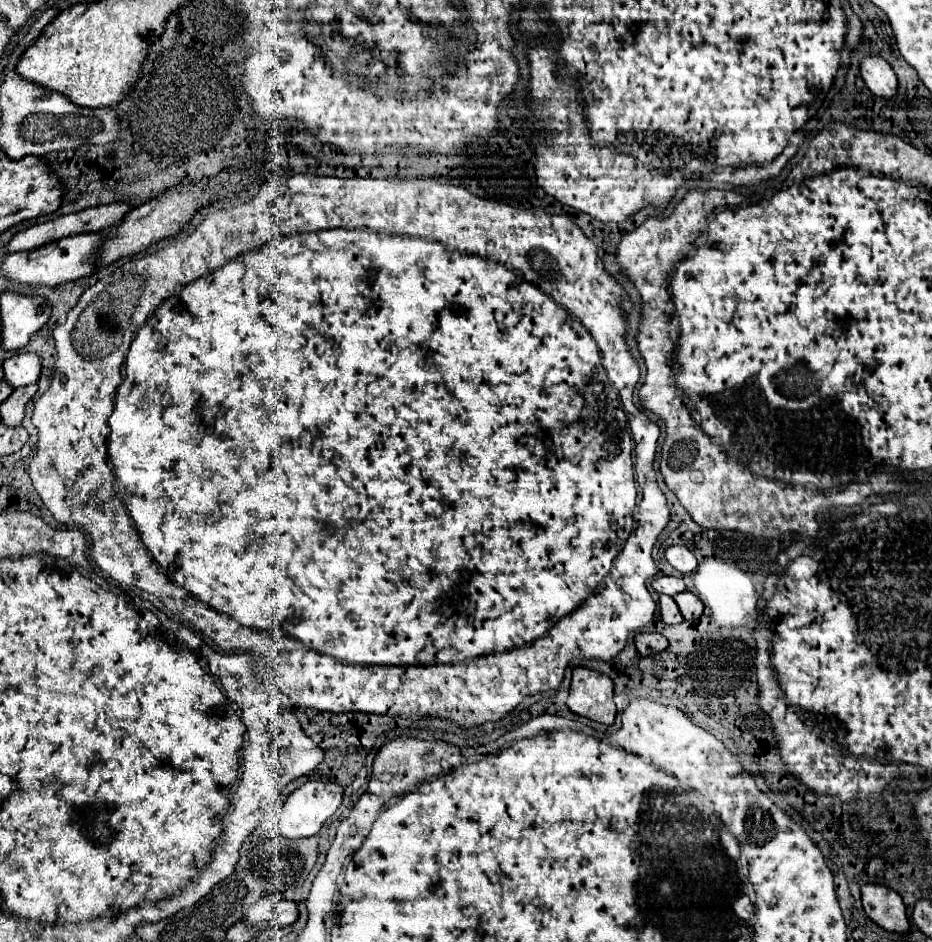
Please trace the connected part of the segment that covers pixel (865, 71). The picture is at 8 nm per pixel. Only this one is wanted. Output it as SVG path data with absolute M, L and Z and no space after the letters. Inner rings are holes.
M874 53L864 55L864 59L860 61L860 75L874 95L892 97L896 93L898 87L896 73L880 55Z

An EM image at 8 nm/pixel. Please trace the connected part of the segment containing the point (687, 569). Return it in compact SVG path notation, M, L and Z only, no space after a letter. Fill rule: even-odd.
M672 545L664 551L668 563L678 569L680 573L694 573L696 567L698 567L698 561L696 561L696 555L688 549L688 547L682 547L682 545Z

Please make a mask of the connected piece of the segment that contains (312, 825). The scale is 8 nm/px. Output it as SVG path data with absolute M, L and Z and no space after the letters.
M308 781L290 797L280 815L280 835L286 839L306 839L320 831L328 817L342 803L342 787L336 783Z

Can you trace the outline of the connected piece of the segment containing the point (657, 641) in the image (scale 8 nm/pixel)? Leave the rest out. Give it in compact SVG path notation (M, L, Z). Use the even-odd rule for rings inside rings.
M640 633L636 635L636 649L640 655L654 655L668 647L668 639L660 633Z

